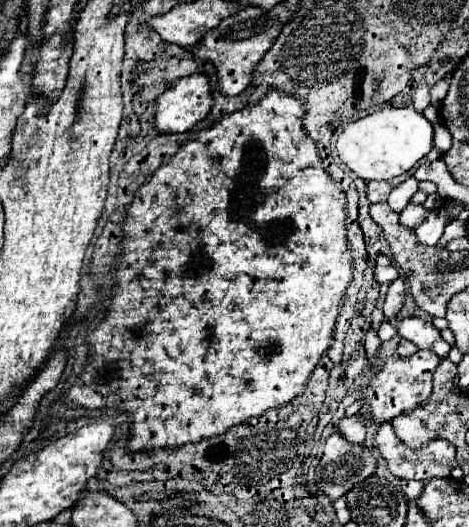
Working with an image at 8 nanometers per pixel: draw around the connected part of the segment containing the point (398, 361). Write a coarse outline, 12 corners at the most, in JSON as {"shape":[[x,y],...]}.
{"shape":[[389,356],[357,390],[361,414],[383,424],[431,394],[439,356]]}

